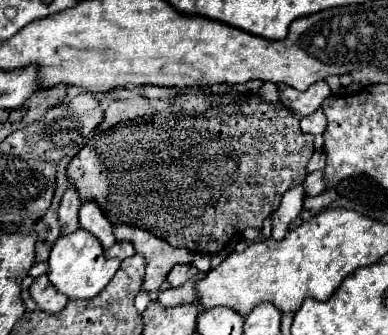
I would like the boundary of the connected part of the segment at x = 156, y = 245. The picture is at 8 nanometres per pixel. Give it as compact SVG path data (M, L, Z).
M116 225L114 235L118 241L130 241L136 247L136 253L146 259L146 275L142 285L144 291L158 291L168 271L176 263L192 263L192 253L188 249L172 247L168 241L144 229L136 229L132 225Z

